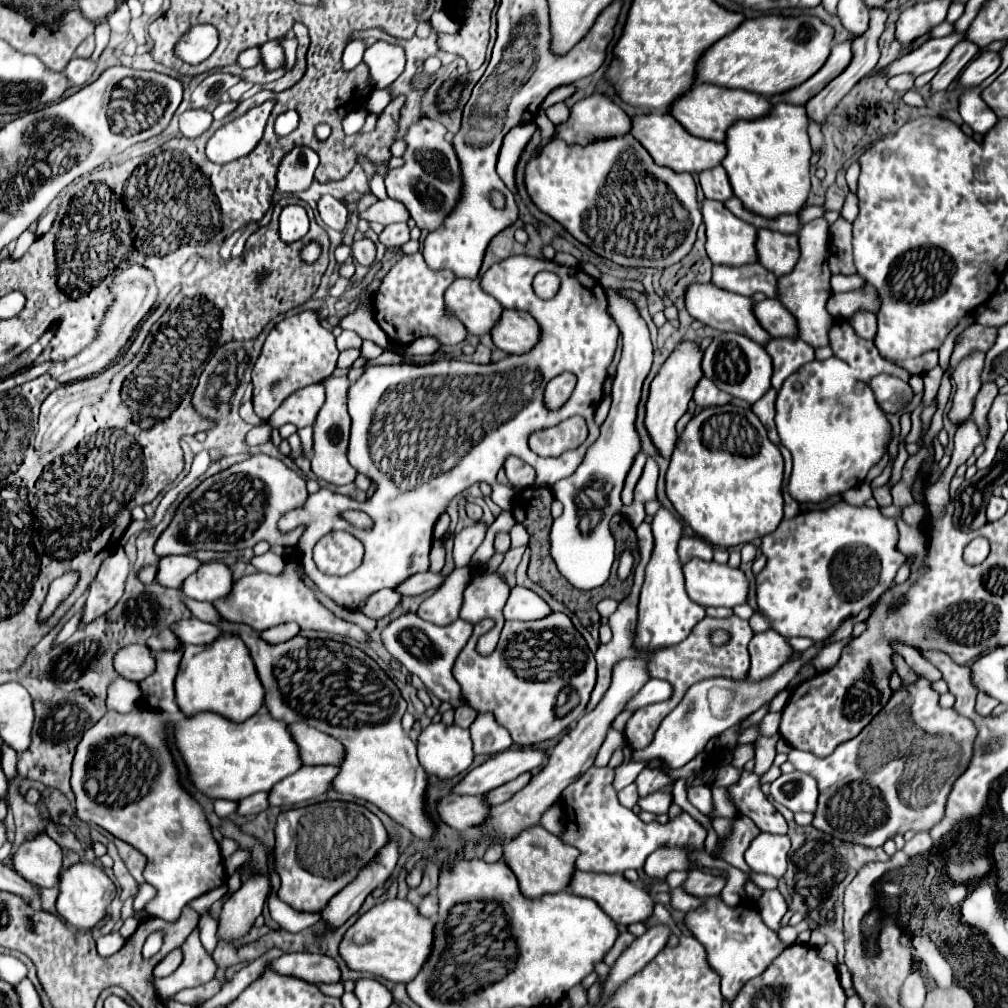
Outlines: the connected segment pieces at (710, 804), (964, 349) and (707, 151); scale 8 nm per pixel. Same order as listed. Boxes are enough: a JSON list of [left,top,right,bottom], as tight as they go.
[[688,785,714,815],[950,323,998,377],[632,113,726,173]]

